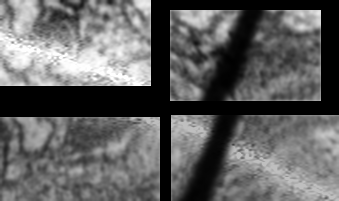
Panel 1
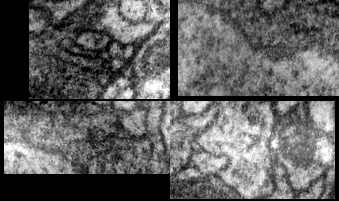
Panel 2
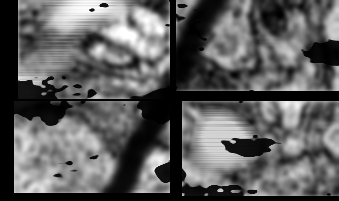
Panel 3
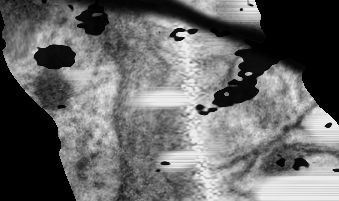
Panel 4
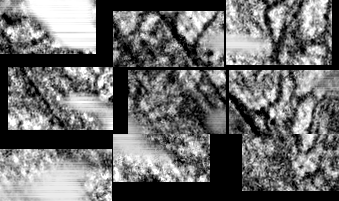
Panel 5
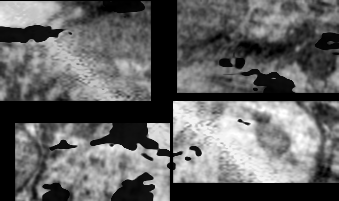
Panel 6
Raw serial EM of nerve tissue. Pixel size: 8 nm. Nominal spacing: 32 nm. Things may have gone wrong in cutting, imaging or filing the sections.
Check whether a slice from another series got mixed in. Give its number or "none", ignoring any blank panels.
6

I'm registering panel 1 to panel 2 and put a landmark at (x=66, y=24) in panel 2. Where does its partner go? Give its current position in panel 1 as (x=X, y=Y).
(x=267, y=20)

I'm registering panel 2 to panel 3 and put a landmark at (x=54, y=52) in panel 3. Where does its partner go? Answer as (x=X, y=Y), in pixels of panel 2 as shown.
(x=41, y=46)

